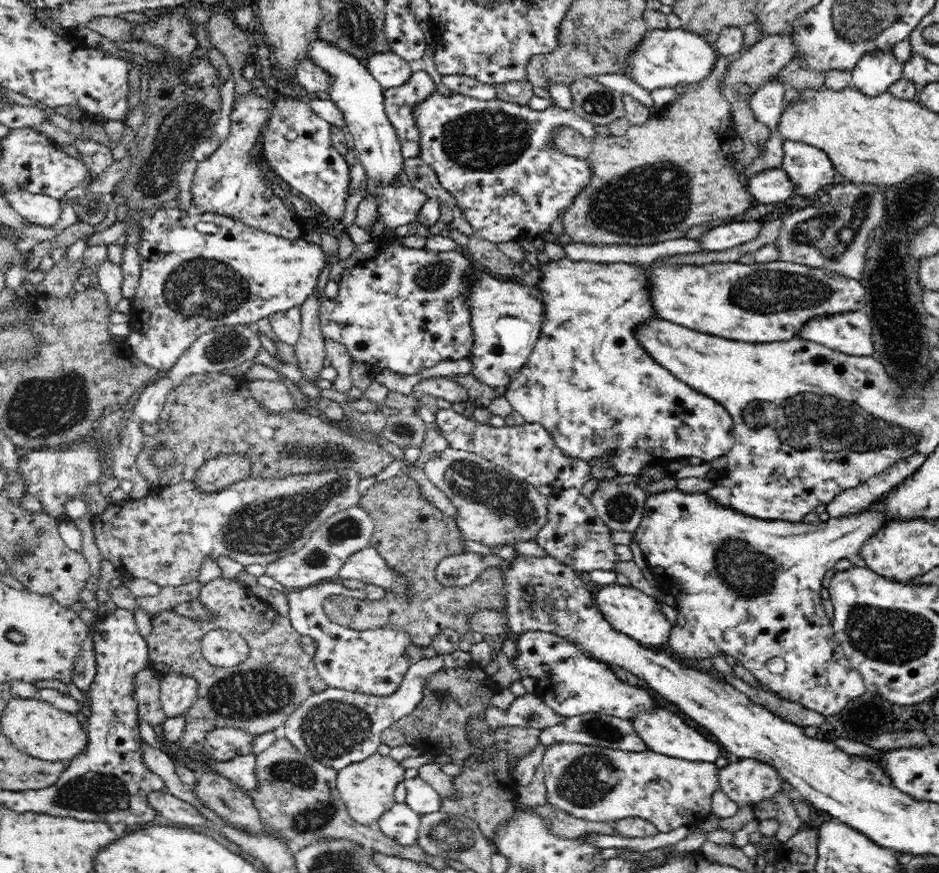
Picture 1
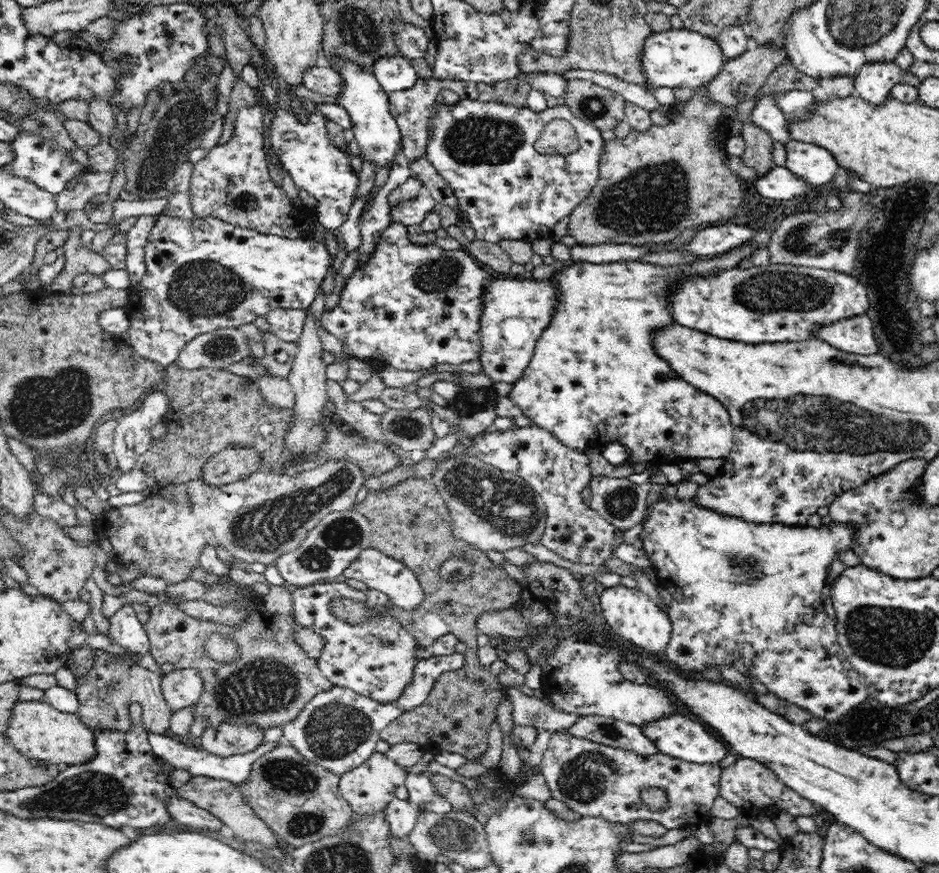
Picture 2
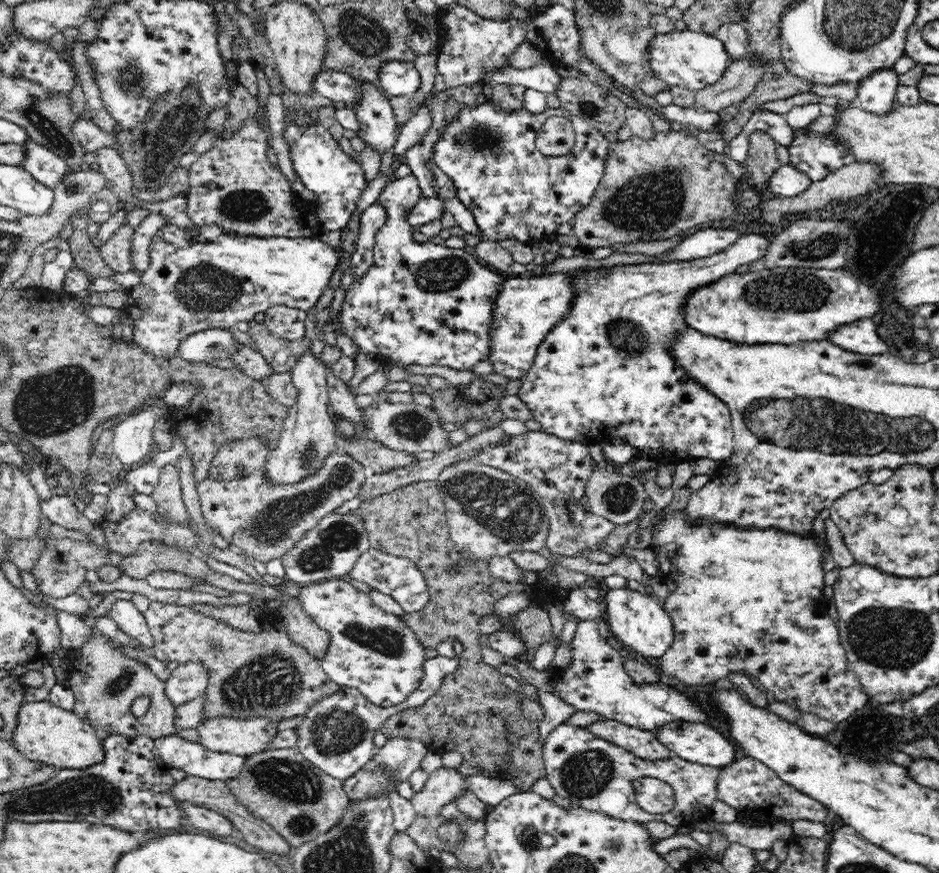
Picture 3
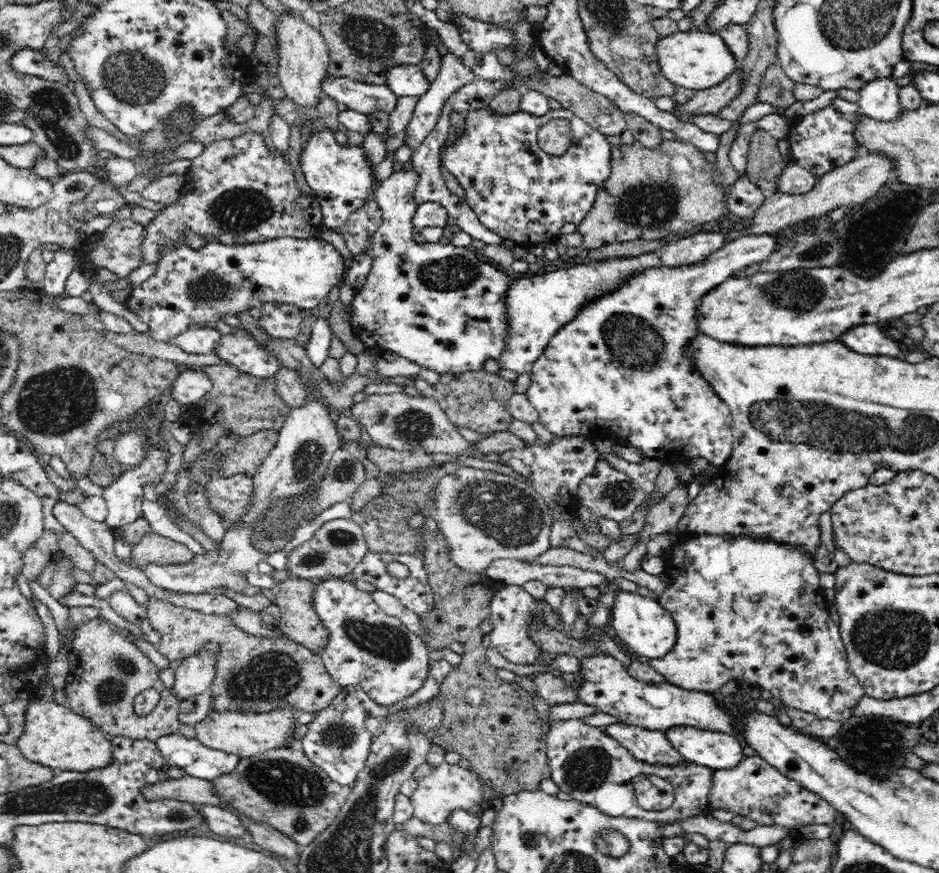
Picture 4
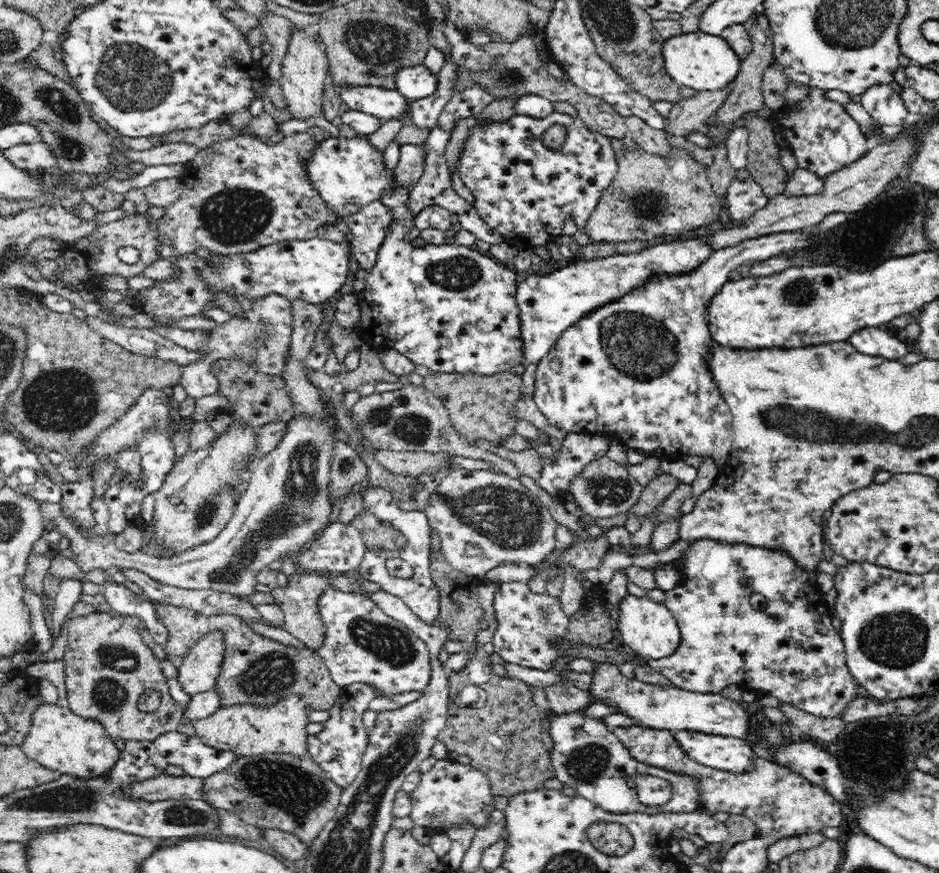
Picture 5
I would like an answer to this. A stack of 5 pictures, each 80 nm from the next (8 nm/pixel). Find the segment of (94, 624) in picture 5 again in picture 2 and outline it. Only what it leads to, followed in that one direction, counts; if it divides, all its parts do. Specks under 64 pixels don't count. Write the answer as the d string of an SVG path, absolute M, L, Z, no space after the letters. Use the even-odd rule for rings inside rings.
M96 650L96 664L94 670L86 680L78 680L76 696L80 700L80 708L77 715L84 724L96 734L102 731L126 732L134 727L128 719L128 706L132 702L138 702L142 706L142 722L146 732L169 735L170 719L173 712L166 704L165 696L161 691L161 677L154 671L142 666L128 666L122 662L114 662L114 658L106 652Z

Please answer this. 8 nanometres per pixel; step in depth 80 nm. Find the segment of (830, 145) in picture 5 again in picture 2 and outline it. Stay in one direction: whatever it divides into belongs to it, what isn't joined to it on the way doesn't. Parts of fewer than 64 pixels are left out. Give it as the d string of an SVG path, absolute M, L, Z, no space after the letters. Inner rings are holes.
M793 138L784 145L787 154L785 168L804 179L807 188L830 183L841 168L834 153L824 145Z

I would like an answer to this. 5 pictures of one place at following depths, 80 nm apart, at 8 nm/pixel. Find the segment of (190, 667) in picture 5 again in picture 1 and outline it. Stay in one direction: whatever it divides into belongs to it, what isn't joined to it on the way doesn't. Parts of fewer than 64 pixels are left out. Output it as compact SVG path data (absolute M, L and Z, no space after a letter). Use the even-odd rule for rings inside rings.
M162 671L160 686L159 699L166 718L185 714L198 696L197 680L173 671Z

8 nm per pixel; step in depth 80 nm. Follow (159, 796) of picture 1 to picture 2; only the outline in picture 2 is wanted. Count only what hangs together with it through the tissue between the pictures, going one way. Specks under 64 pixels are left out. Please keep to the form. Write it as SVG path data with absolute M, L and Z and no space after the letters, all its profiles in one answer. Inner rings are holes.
M175 796L168 802L168 811L180 827L189 830L214 830L228 833L228 829L219 818L216 818L211 812L196 806L188 799Z

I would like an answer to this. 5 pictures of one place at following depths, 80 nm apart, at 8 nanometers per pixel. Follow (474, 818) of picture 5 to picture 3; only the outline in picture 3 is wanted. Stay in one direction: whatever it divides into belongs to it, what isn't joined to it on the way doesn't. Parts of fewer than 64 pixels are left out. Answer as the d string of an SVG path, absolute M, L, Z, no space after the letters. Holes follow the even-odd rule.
M442 765L431 772L421 792L411 799L417 816L434 818L441 808L462 798L462 792L470 792L466 776L456 768Z

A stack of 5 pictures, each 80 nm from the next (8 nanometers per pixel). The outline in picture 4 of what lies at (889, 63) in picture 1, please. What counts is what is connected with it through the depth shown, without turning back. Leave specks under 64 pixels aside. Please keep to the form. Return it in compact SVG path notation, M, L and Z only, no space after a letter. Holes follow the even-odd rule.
M893 77L866 83L857 101L860 113L884 123L900 118L903 109L898 90Z

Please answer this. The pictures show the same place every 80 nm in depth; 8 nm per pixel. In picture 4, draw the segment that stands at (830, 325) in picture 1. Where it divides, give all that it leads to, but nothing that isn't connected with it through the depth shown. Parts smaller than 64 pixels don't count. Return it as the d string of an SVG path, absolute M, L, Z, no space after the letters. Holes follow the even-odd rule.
M861 324L846 332L840 341L844 342L850 350L860 352L860 354L870 354L872 356L896 357L900 354L900 348L893 338L886 338L878 324ZM850 334L850 336L848 336ZM846 336L846 340L844 340Z

